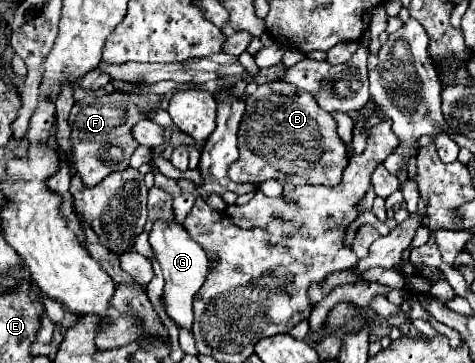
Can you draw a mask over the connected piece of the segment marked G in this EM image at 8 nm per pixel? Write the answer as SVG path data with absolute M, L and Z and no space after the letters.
M176 220L154 222L148 236L150 236L154 256L160 262L162 274L166 280L166 286L164 286L166 312L178 326L190 330L192 328L192 298L206 280L208 258L206 258L204 250L200 250L200 244L196 244L192 240L192 236L186 232L186 228Z

